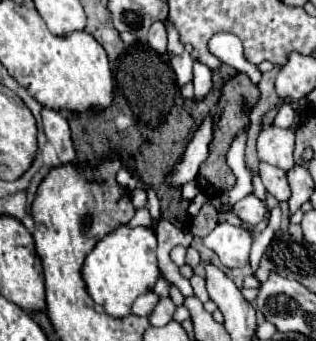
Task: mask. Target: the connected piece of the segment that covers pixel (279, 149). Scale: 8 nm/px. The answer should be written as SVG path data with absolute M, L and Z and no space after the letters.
M271 125L269 129L263 129L257 137L259 159L275 165L279 169L285 169L285 171L289 171L295 165L293 145L295 145L293 131L281 129L281 127L275 127L275 125Z

